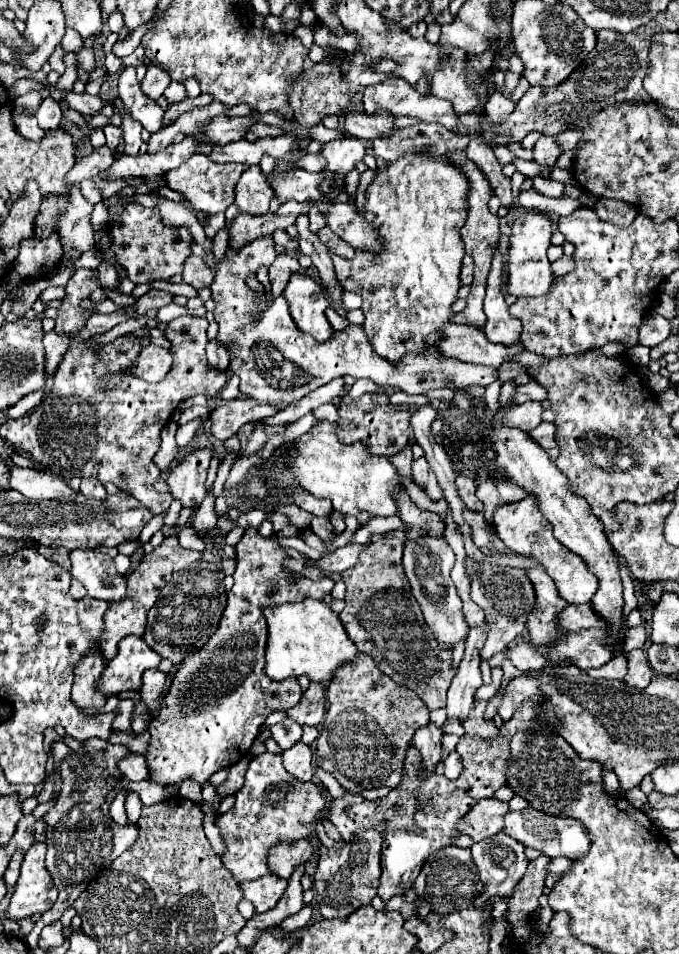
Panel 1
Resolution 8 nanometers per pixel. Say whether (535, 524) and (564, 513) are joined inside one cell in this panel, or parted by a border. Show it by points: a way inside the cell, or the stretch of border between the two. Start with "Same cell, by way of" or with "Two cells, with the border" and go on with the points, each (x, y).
Two cells, with the border (529, 495), (537, 497), (539, 509), (542, 510), (543, 517), (546, 517), (546, 520), (550, 522), (554, 536), (567, 549), (582, 557), (586, 564)

